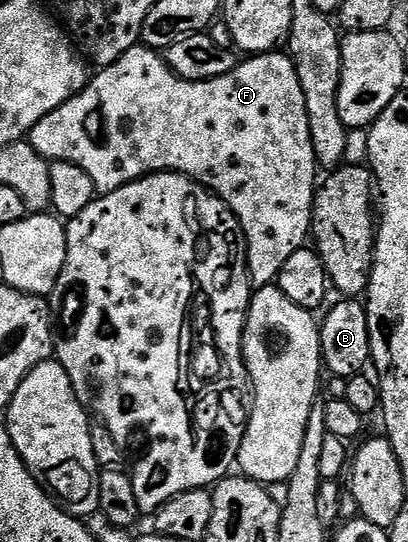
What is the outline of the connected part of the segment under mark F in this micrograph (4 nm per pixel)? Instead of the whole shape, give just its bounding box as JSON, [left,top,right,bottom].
[26,45,318,289]

